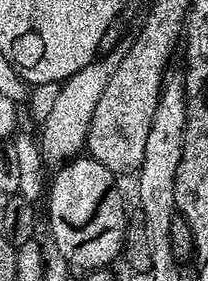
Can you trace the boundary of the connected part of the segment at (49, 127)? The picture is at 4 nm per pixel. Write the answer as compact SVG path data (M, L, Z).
M118 49L110 52L108 56L106 55L97 58L90 65L86 65L86 69L78 69L78 73L74 73L60 84L54 107L50 115L42 122L44 132L38 135L43 158L49 164L63 165L69 160L77 158L85 150L94 109L98 109L98 101L102 97L103 91L106 90L106 84L110 82L114 69L118 69L118 61L122 61L124 51Z

